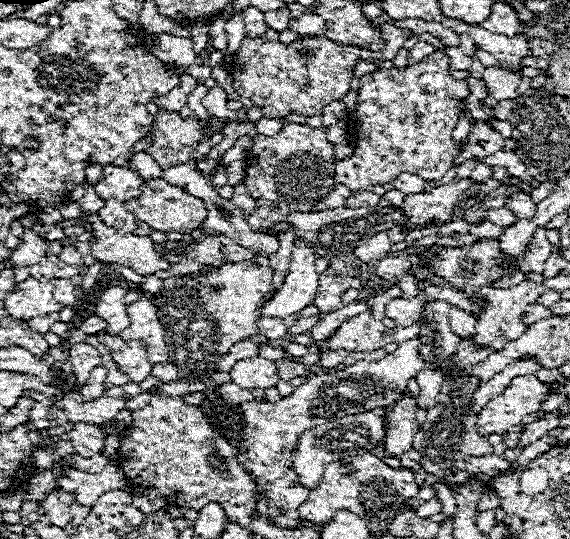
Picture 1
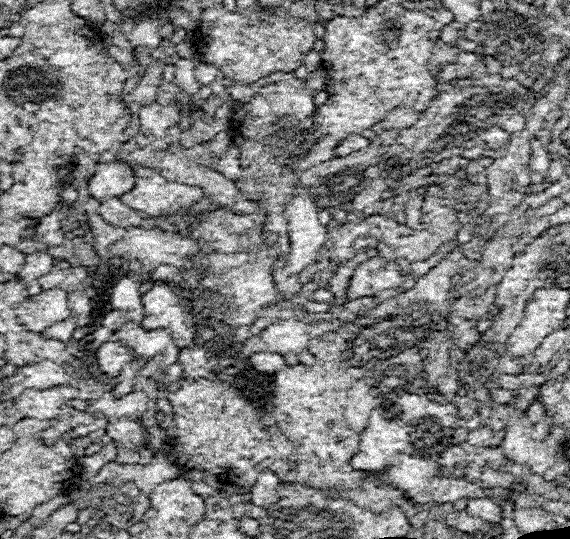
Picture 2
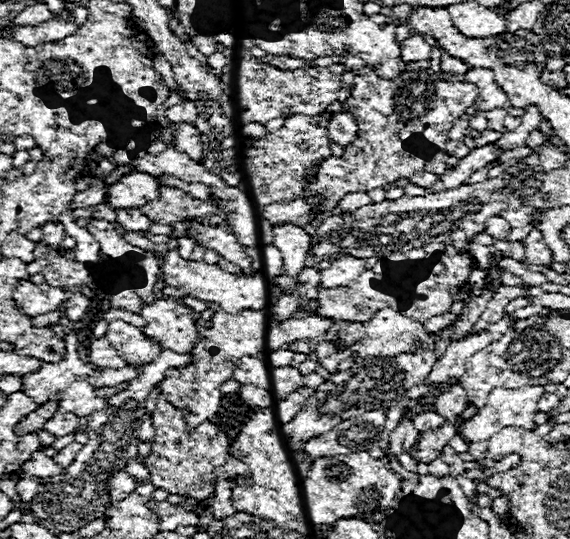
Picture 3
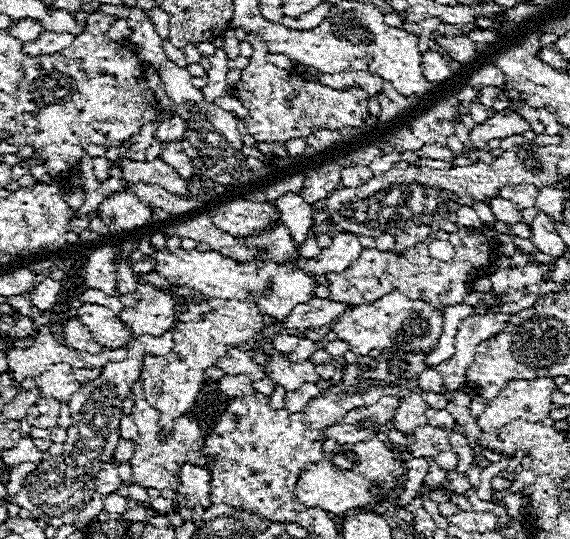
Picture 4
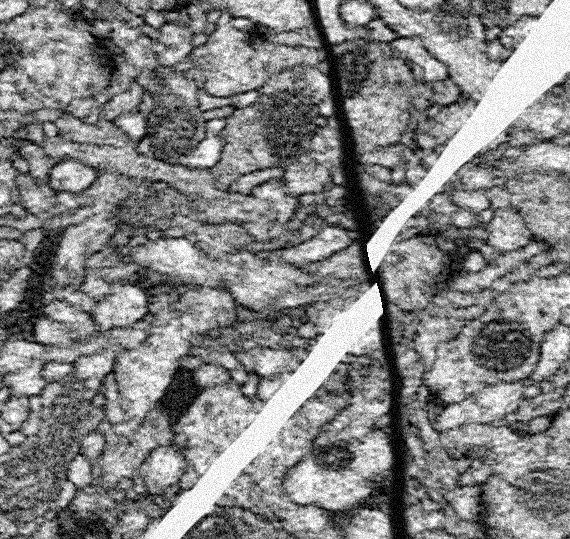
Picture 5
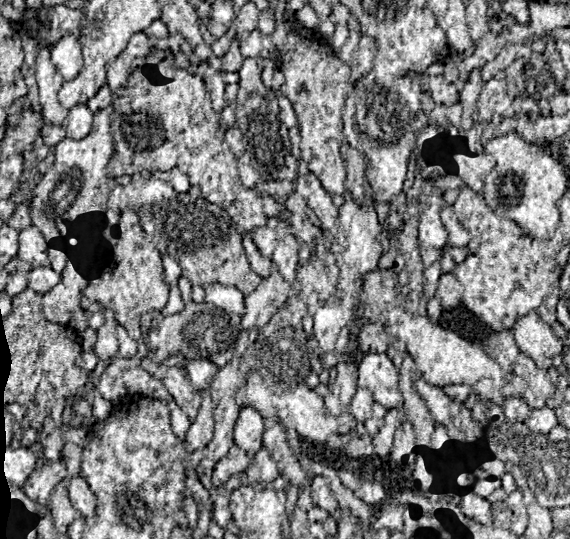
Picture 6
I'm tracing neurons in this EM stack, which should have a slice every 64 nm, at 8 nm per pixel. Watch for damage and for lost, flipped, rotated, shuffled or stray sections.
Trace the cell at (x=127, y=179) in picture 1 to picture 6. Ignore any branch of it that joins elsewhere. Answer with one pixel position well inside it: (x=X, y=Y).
(x=250, y=426)

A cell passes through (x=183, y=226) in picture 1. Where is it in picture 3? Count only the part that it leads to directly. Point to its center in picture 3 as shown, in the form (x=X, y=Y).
(x=173, y=206)

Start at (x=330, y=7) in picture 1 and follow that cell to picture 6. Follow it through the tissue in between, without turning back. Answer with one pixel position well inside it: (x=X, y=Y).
(x=74, y=193)

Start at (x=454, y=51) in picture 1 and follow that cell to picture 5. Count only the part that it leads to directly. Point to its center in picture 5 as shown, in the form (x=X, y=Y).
(x=377, y=32)

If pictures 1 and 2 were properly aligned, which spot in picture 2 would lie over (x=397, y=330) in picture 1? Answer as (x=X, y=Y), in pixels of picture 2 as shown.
(x=411, y=267)

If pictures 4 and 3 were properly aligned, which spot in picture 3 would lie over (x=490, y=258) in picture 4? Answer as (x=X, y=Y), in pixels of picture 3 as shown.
(x=484, y=273)

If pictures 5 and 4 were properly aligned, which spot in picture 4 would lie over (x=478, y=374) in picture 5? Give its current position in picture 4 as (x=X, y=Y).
(x=519, y=371)

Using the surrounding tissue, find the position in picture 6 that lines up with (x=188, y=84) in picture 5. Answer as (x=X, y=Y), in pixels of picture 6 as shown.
(x=156, y=325)

